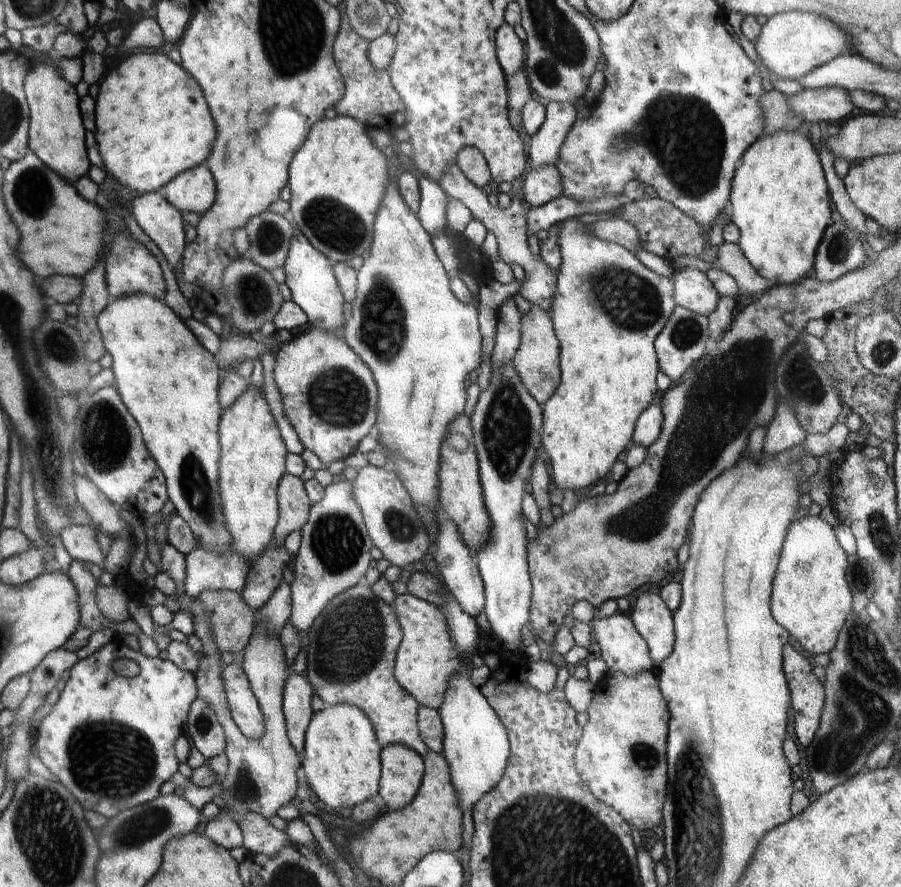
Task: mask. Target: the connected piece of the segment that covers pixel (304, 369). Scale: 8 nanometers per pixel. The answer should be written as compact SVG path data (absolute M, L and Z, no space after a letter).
M316 327L292 336L274 356L273 378L284 402L284 412L304 448L312 450L324 467L350 456L378 418L377 383L365 361L336 335Z

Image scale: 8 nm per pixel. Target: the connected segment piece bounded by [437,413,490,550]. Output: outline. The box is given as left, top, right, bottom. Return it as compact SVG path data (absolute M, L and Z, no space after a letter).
M464 413L458 415L453 420L453 423L449 424L449 430L464 436L466 450L462 452L454 450L448 442L445 442L442 446L441 466L437 476L440 481L437 502L438 506L446 511L450 520L453 520L454 524L459 528L463 541L469 547L474 547L478 550L479 546L485 545L490 528L490 519L484 506L479 462L470 416Z

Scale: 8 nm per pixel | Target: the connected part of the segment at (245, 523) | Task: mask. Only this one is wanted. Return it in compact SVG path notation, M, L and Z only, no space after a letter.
M250 385L225 410L221 420L221 445L223 455L219 461L219 488L227 527L233 536L231 552L238 551L248 560L260 556L274 534L279 519L276 486L286 472L286 446L280 430L270 414L268 402L262 391Z

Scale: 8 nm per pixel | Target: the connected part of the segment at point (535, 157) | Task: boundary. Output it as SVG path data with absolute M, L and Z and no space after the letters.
M548 102L544 122L529 140L534 169L555 164L560 147L578 117L578 106L569 102Z

